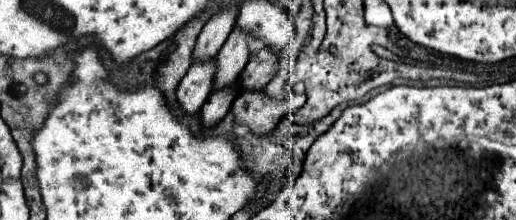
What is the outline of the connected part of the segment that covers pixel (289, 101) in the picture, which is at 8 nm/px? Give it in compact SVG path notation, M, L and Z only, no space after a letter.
M240 92L234 98L230 112L234 122L242 122L252 130L252 134L264 136L276 128L282 116L296 112L304 102L304 94L288 94L284 100L276 100L264 92Z

